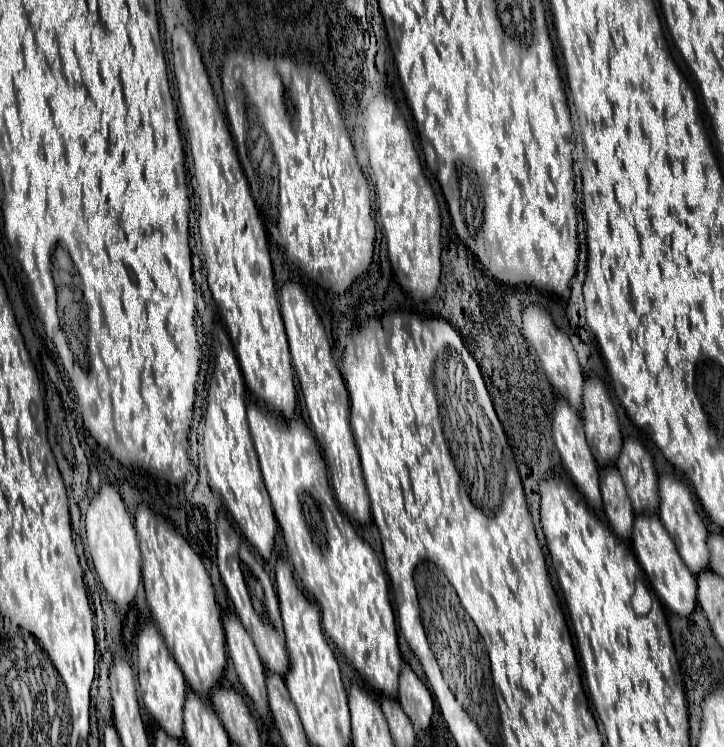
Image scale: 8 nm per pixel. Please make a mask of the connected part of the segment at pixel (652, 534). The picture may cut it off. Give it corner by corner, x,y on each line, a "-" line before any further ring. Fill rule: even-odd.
642,514
634,520
634,534
632,534
632,548
636,554
638,564
642,566
652,590
656,592
658,600
678,616
690,616
696,608
696,576
686,570
682,558
678,558
678,550
674,550
674,542
666,534
662,522
658,522
656,514

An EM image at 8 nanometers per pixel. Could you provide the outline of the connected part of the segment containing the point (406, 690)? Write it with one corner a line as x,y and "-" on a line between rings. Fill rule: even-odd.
404,662
400,674
400,696
398,702
406,716
412,720
416,730
426,730
430,726
430,718
434,714
434,700
426,684
412,672
412,668

